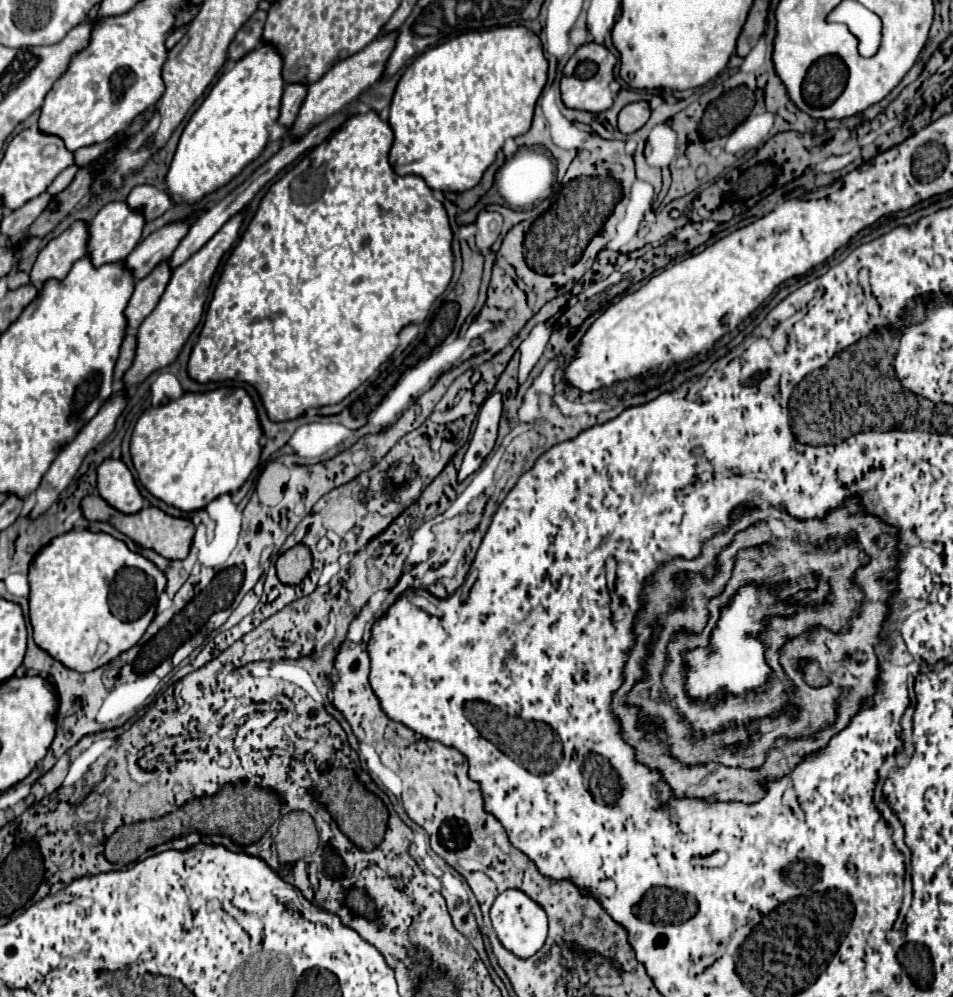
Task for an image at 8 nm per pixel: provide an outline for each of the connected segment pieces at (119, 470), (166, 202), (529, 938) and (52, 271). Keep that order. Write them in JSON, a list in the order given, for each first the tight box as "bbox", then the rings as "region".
[{"bbox":[97,458,145,514],"region":[[[107,458],[97,470],[97,478],[97,490],[101,498],[119,512],[135,514],[143,508],[145,500],[123,460]]]},{"bbox":[127,184,171,220],"region":[[[143,184],[143,186],[135,186],[127,198],[127,204],[131,208],[139,208],[145,206],[145,220],[155,220],[161,214],[165,214],[171,208],[171,196],[169,192]]]},{"bbox":[489,888,547,958],"region":[[[509,888],[503,894],[499,894],[495,898],[493,906],[491,906],[489,916],[491,916],[493,928],[495,928],[501,944],[507,950],[511,950],[515,956],[529,958],[533,952],[537,952],[545,944],[545,938],[547,938],[547,916],[545,916],[545,910],[535,900],[525,896],[525,892]]]},{"bbox":[31,220,89,282],"region":[[[75,220],[61,236],[53,238],[37,256],[31,270],[31,282],[45,282],[49,278],[65,278],[71,266],[87,254],[89,246],[89,224],[85,220]]]}]

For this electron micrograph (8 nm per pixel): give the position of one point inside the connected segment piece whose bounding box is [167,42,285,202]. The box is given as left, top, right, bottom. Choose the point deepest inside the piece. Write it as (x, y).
(229, 130)

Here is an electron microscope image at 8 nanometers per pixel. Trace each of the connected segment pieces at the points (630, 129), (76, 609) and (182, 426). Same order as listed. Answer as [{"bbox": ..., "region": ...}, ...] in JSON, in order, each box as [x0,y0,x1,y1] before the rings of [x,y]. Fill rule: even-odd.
[{"bbox":[619,102,651,134],"region":[[[633,102],[627,104],[621,112],[619,112],[619,130],[623,134],[633,134],[639,128],[645,126],[645,122],[651,116],[651,108],[647,102]]]},{"bbox":[29,530,167,672],"region":[[[71,530],[53,538],[33,560],[29,568],[29,618],[33,626],[33,638],[39,648],[59,660],[71,670],[91,672],[115,660],[119,654],[133,648],[157,612],[157,600],[167,586],[167,576],[143,554],[127,548],[123,540],[105,532]],[[99,642],[107,642],[107,652],[95,658]]]},{"bbox":[131,386,261,512],"region":[[[241,386],[185,392],[181,398],[141,414],[131,438],[131,458],[141,484],[155,498],[191,512],[243,486],[259,464],[261,436],[255,404]]]}]

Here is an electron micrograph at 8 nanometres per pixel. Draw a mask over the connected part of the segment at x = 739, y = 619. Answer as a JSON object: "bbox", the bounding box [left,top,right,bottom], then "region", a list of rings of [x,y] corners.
{"bbox":[681,582,795,704],"region":[[[747,582],[739,586],[739,590],[731,596],[729,604],[721,608],[721,616],[711,632],[707,648],[681,652],[685,664],[685,694],[693,702],[701,702],[701,704],[707,704],[713,696],[719,698],[745,696],[747,694],[745,690],[757,686],[757,680],[761,680],[761,672],[765,678],[765,668],[770,668],[765,661],[765,646],[758,640],[758,635],[766,629],[765,616],[770,614],[789,616],[795,612],[795,608],[792,604],[775,604],[774,596],[769,593],[768,587],[757,588],[755,582]]]}

